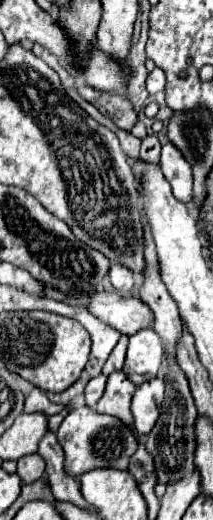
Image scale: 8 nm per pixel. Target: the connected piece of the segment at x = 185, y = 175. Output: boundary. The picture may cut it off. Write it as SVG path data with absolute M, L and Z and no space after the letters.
M172 142L162 146L162 158L160 158L160 168L164 178L172 186L172 194L182 200L184 204L192 202L192 168L184 160L182 152L174 148Z

